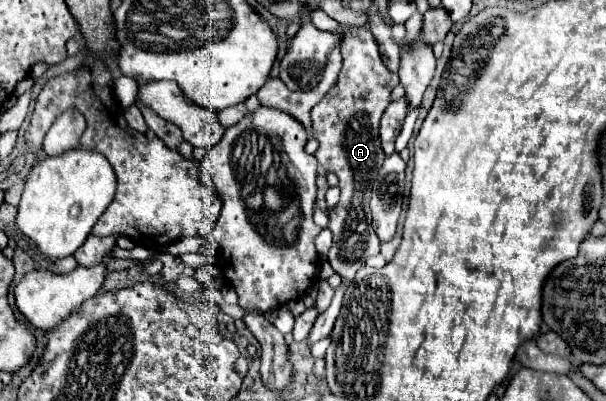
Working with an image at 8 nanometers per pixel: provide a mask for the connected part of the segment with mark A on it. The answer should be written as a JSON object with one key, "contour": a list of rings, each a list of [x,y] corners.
{"contour":[[[351,28],[345,34],[341,56],[343,68],[337,84],[311,110],[311,130],[313,138],[319,142],[315,158],[323,170],[339,176],[341,186],[337,212],[329,216],[329,228],[333,232],[329,264],[343,280],[353,280],[355,272],[365,264],[365,260],[381,250],[381,242],[371,226],[369,196],[373,182],[377,180],[377,172],[385,160],[379,140],[379,120],[391,102],[389,94],[399,84],[399,76],[387,70],[373,34],[365,28]]]}

